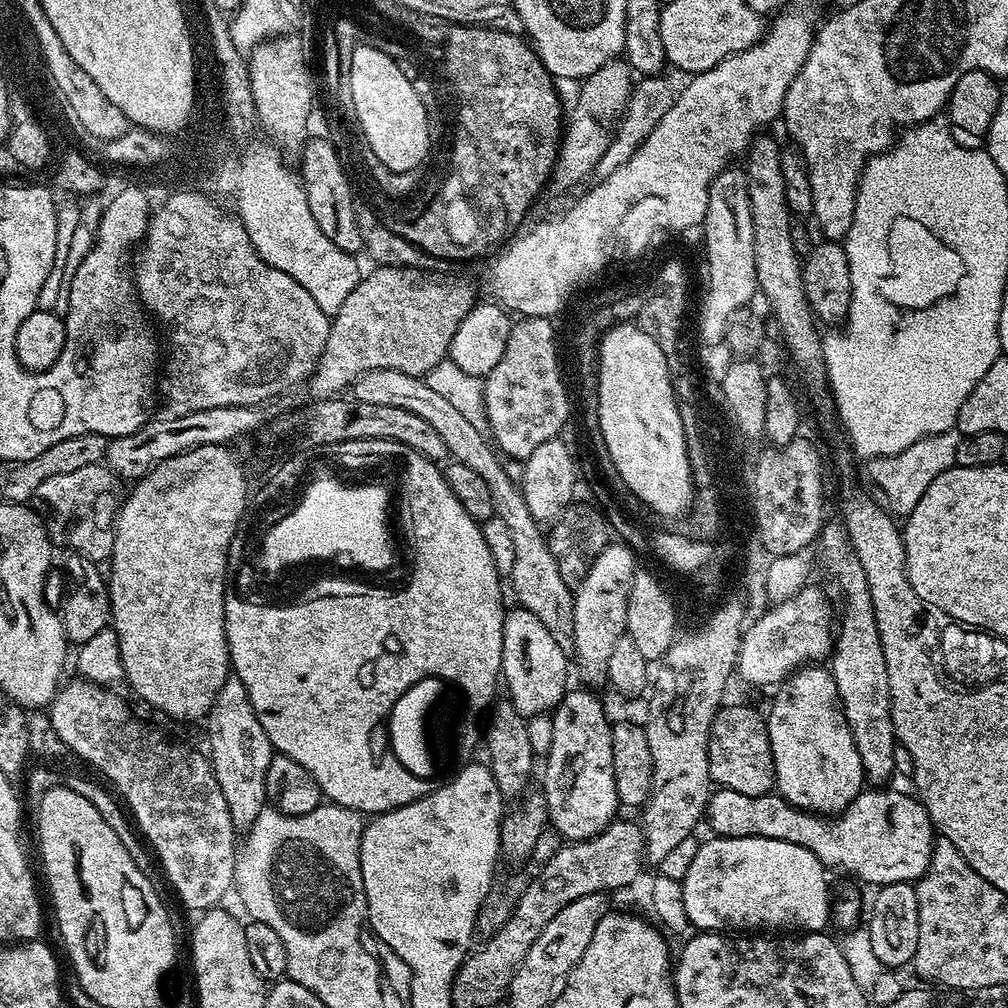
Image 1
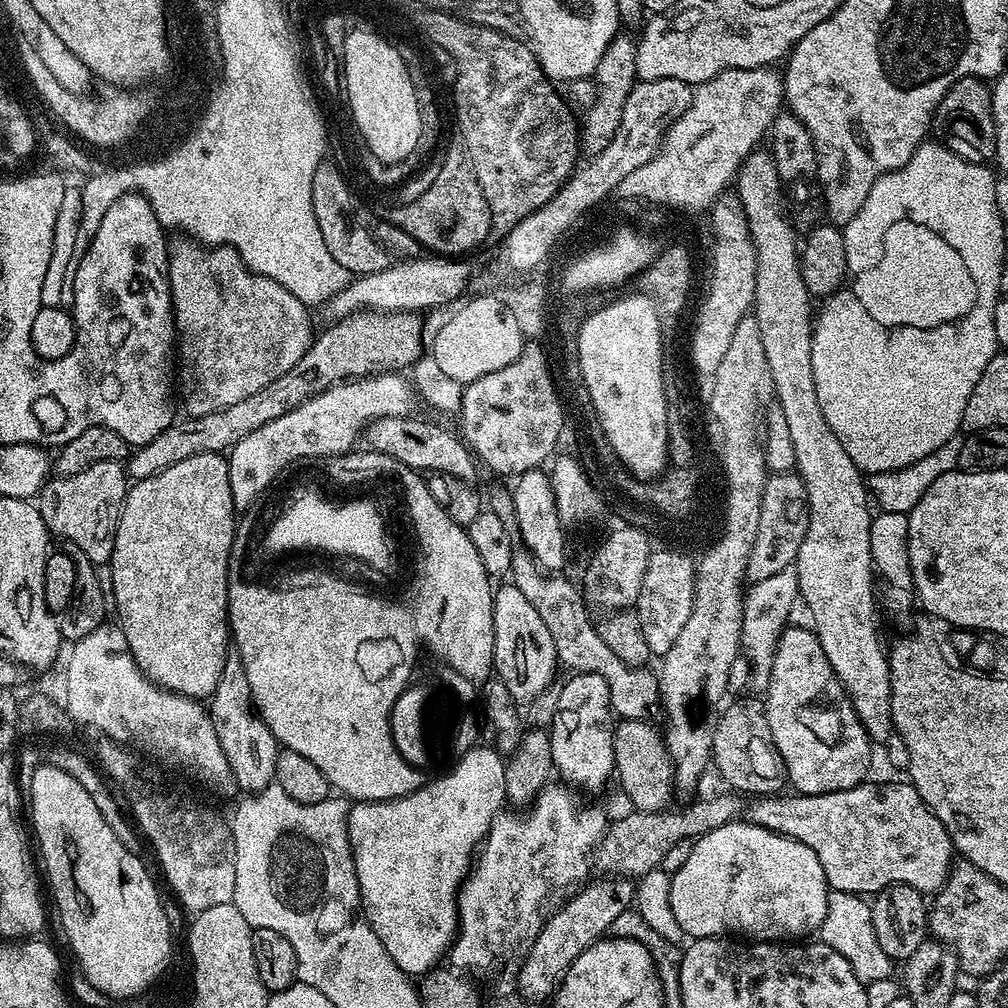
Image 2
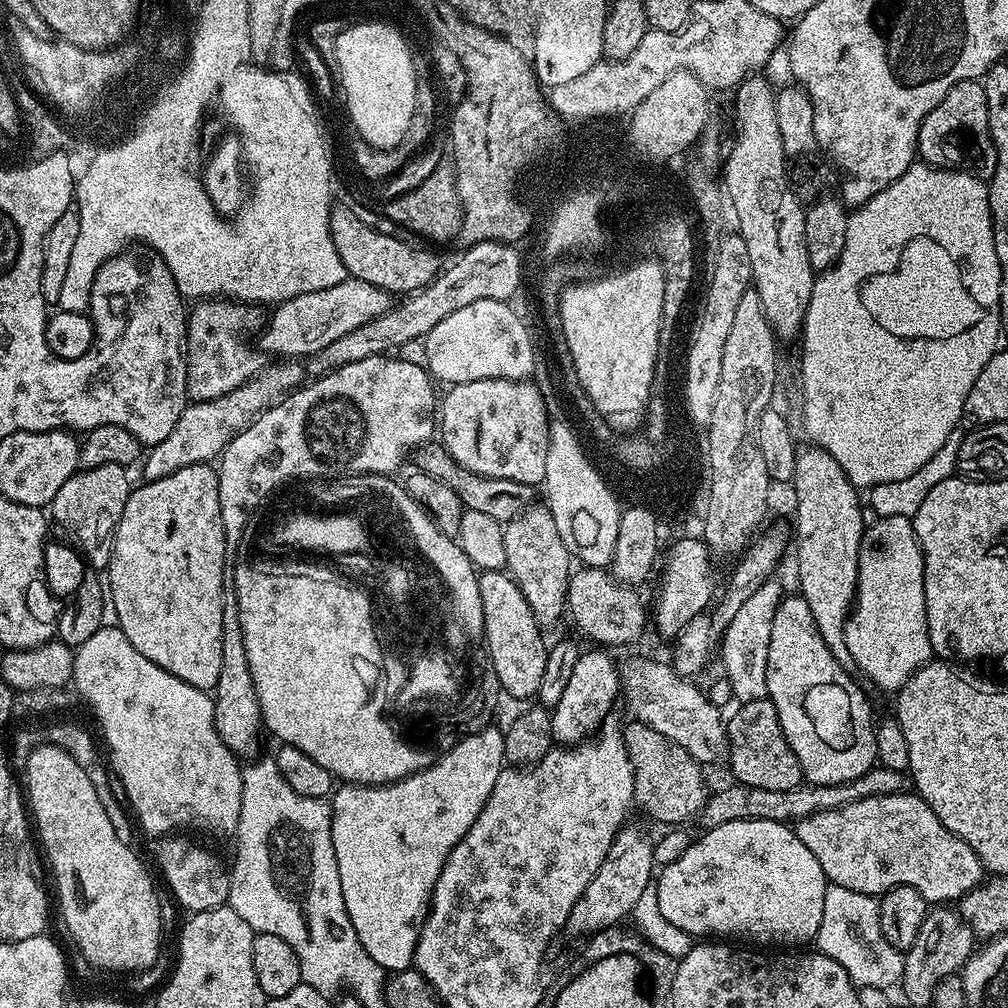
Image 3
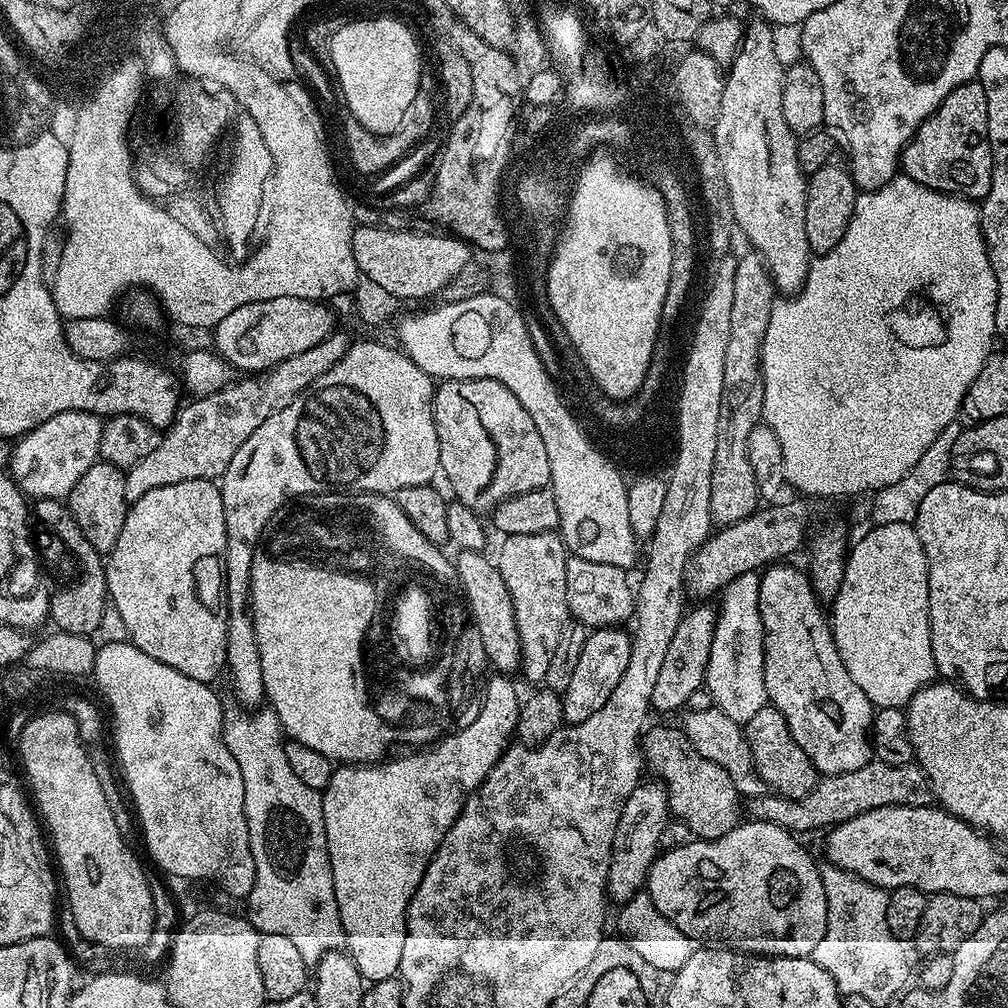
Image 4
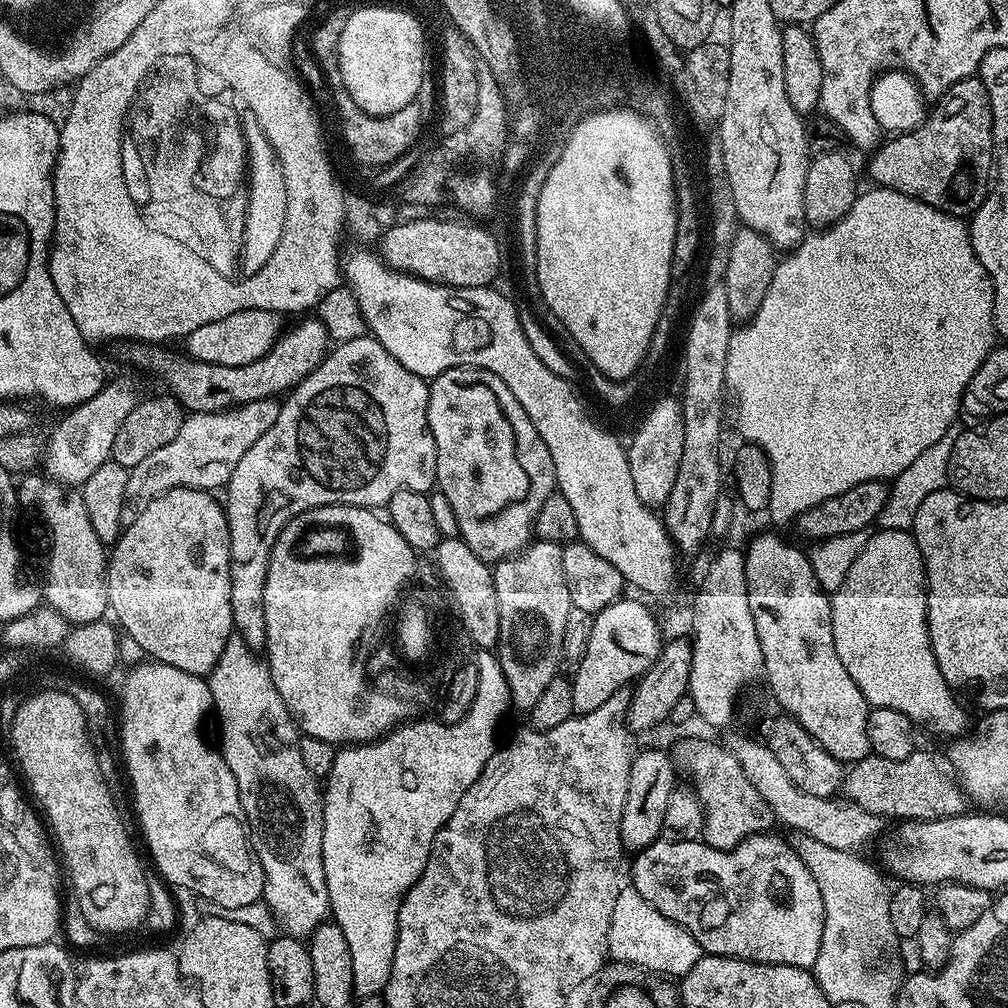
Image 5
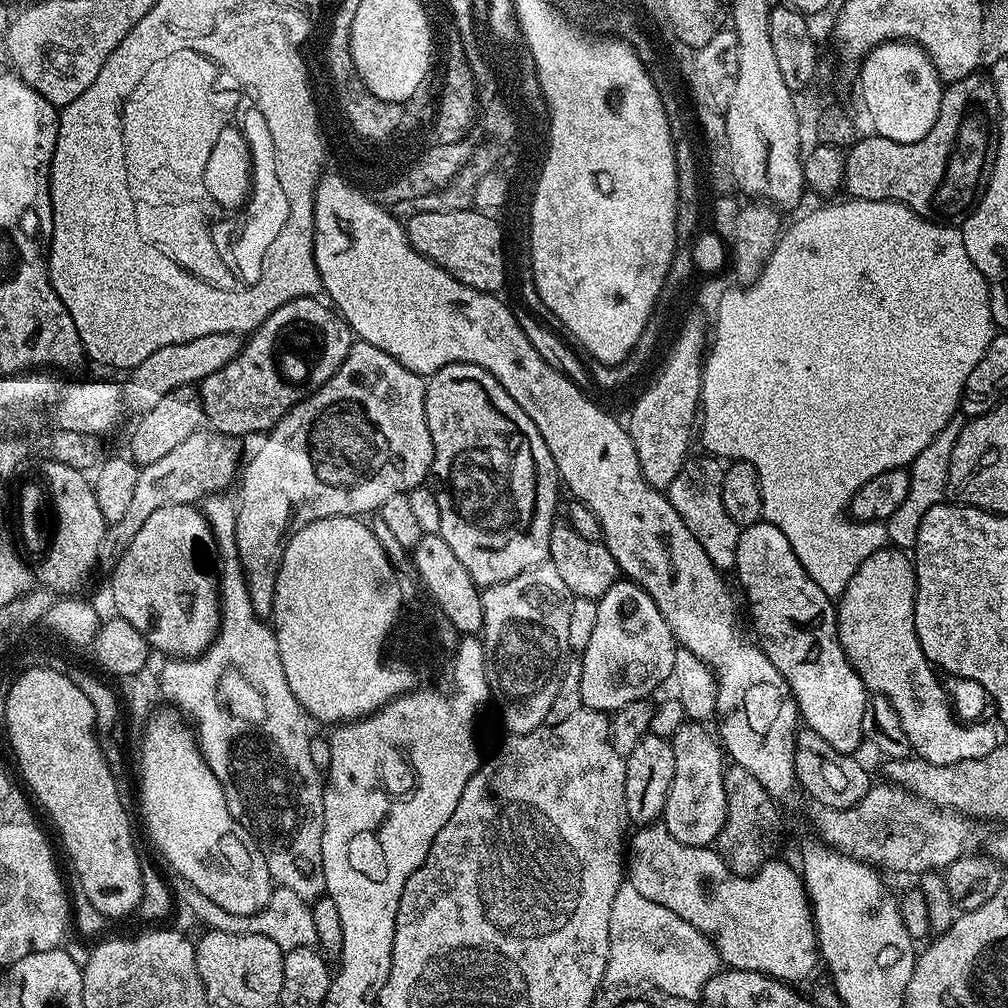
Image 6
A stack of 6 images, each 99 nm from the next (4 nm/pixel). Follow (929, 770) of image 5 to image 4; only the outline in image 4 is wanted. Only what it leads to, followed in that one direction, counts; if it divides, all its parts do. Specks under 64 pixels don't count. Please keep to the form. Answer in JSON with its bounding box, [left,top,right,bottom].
[750,762,906,834]

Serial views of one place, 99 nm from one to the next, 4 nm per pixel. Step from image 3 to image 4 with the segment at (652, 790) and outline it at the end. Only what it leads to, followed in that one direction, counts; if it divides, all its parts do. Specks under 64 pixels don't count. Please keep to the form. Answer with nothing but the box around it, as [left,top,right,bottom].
[642,727,736,840]

